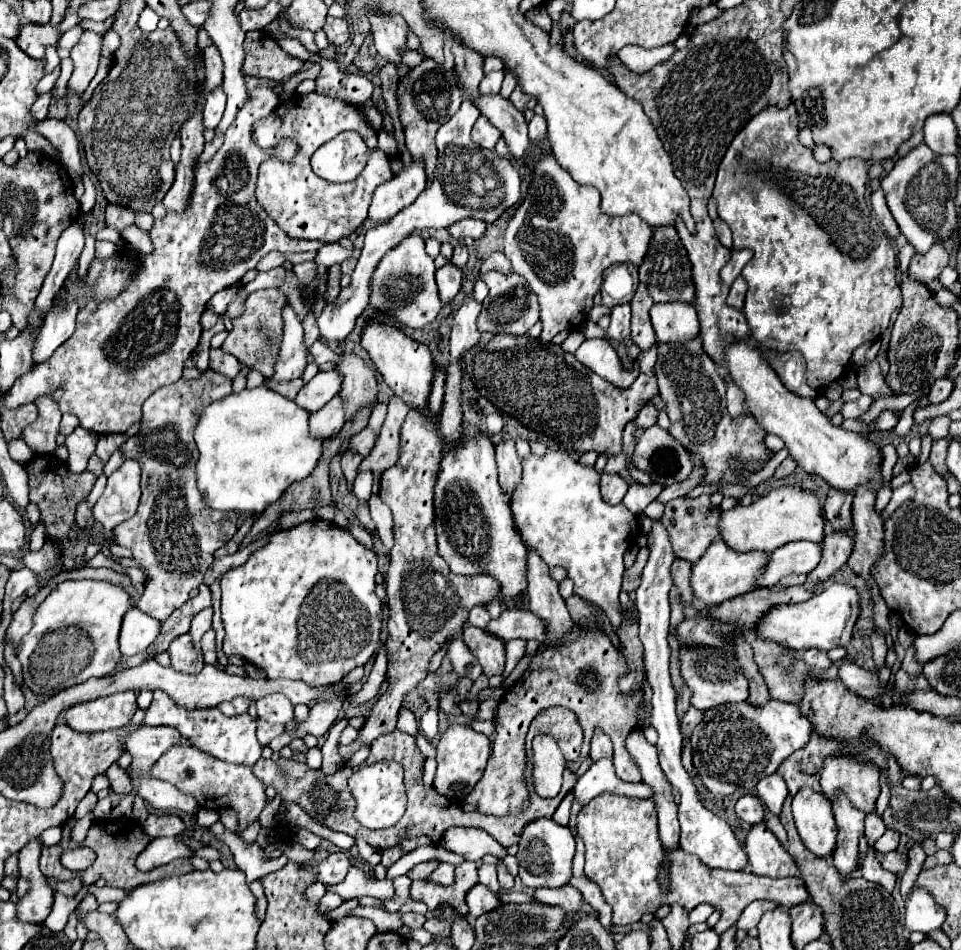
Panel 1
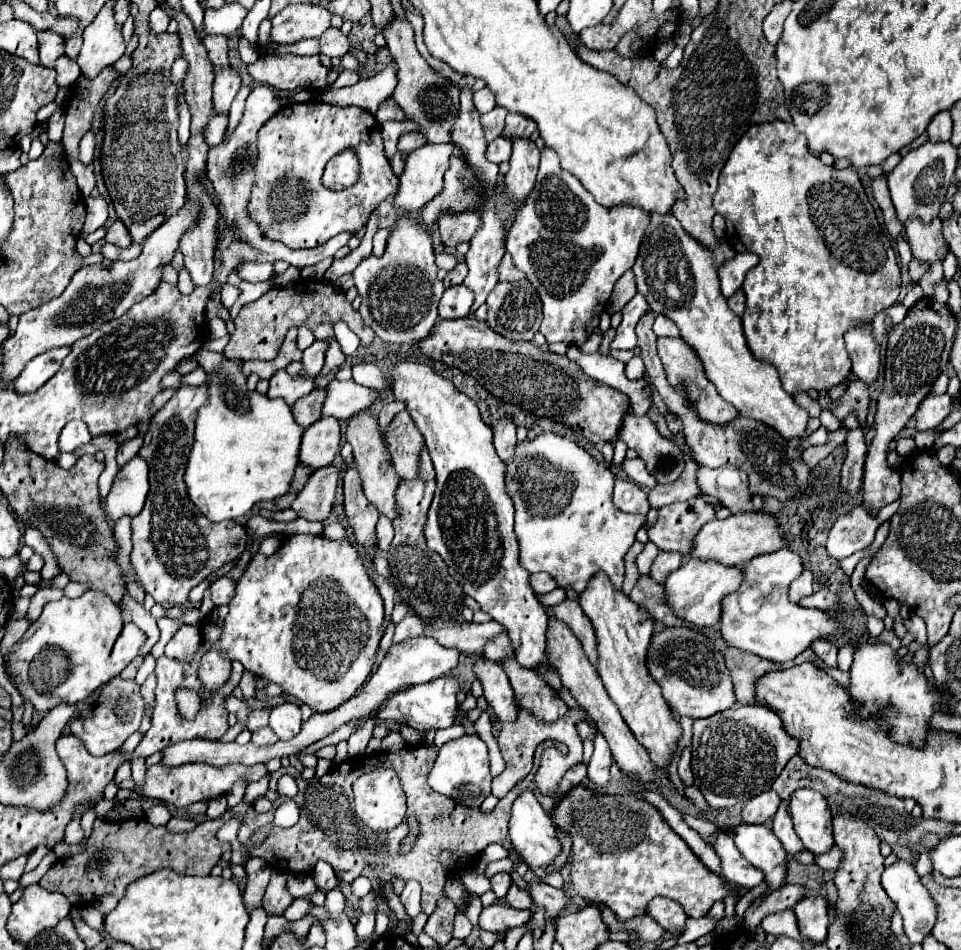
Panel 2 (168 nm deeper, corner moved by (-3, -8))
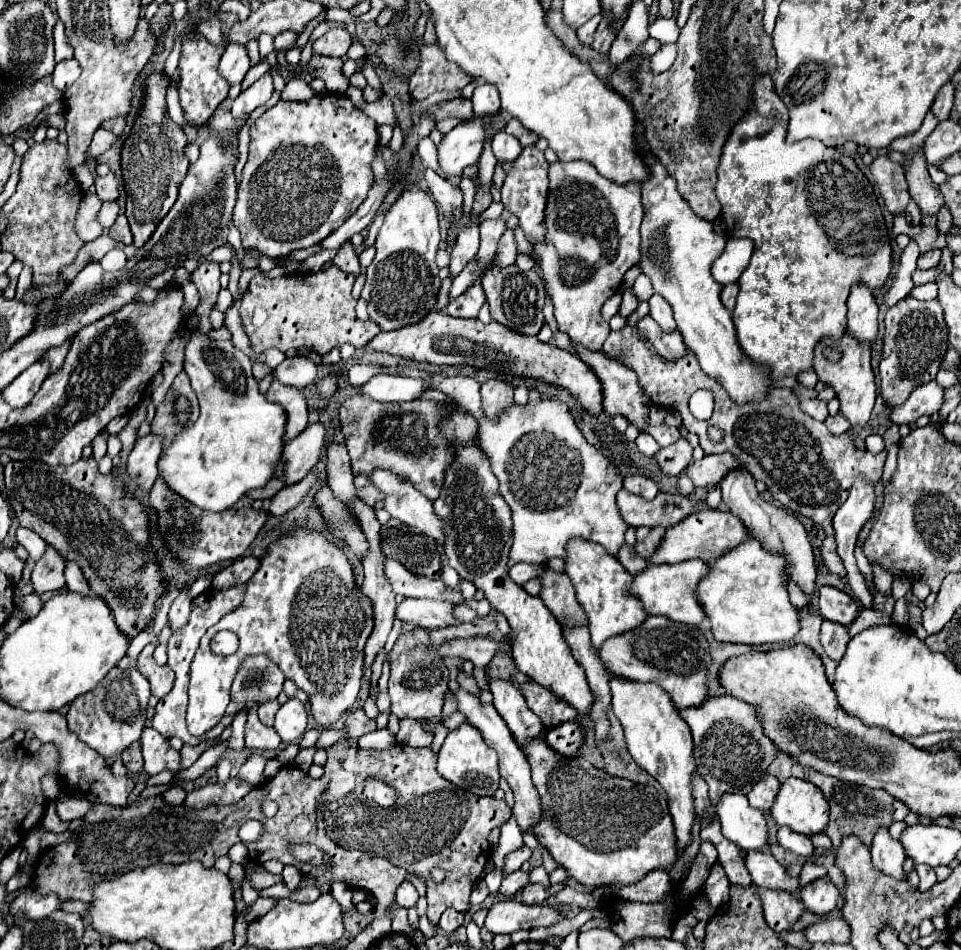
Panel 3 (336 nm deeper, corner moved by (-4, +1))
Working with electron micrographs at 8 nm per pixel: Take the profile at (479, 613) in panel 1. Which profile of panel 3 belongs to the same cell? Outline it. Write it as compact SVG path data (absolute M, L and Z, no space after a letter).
M466 603L456 605L456 607L454 607L454 615L456 615L456 617L460 617L464 623L466 623L466 621L474 621L474 619L478 619L476 611L474 611L474 609L470 609Z

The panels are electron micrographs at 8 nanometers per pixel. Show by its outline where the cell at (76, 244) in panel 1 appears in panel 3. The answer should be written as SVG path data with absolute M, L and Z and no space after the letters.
M108 173L106 177L96 179L94 187L96 187L96 195L98 195L100 201L116 201L116 197L118 197L118 179L114 177L114 173Z

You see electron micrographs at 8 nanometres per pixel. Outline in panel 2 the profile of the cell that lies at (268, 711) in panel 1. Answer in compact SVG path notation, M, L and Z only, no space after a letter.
M285 702L281 706L271 708L269 726L279 736L279 740L289 740L301 732L301 710L297 704Z

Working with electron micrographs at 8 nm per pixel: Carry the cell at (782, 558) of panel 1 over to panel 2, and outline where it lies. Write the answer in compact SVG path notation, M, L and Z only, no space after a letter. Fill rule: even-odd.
M789 548L751 558L743 566L745 578L741 586L721 600L721 638L725 644L773 662L789 662L811 646L813 640L835 634L839 630L837 616L789 601L789 586L801 570L801 558ZM775 610L779 614L775 614Z

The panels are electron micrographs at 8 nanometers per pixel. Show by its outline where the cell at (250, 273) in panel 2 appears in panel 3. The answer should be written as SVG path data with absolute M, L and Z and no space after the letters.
M222 245L218 249L214 249L210 255L208 255L212 261L218 261L218 263L224 263L224 261L232 261L234 257L234 247L230 245Z

